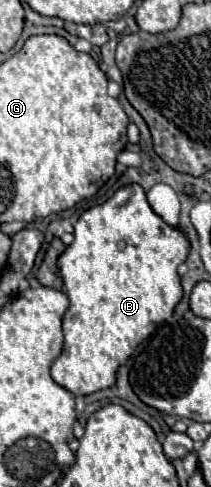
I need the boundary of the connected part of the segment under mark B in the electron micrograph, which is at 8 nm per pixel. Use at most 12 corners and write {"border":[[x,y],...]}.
{"border":[[139,184],[81,214],[51,378],[117,370],[183,298],[189,240]]}

